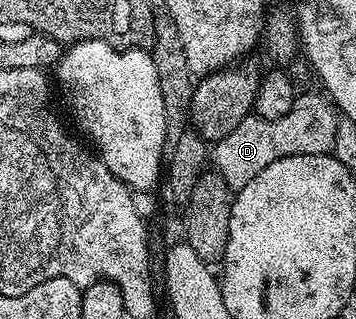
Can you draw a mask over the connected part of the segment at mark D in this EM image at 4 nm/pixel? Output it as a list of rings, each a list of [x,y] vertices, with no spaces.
[[[302,91],[291,110],[283,114],[283,118],[268,120],[256,114],[243,118],[243,122],[239,122],[239,126],[235,126],[227,138],[212,145],[212,167],[231,190],[247,186],[251,178],[255,178],[262,170],[267,170],[271,162],[279,162],[279,158],[324,156],[332,153],[339,113],[320,91],[317,92]]]

